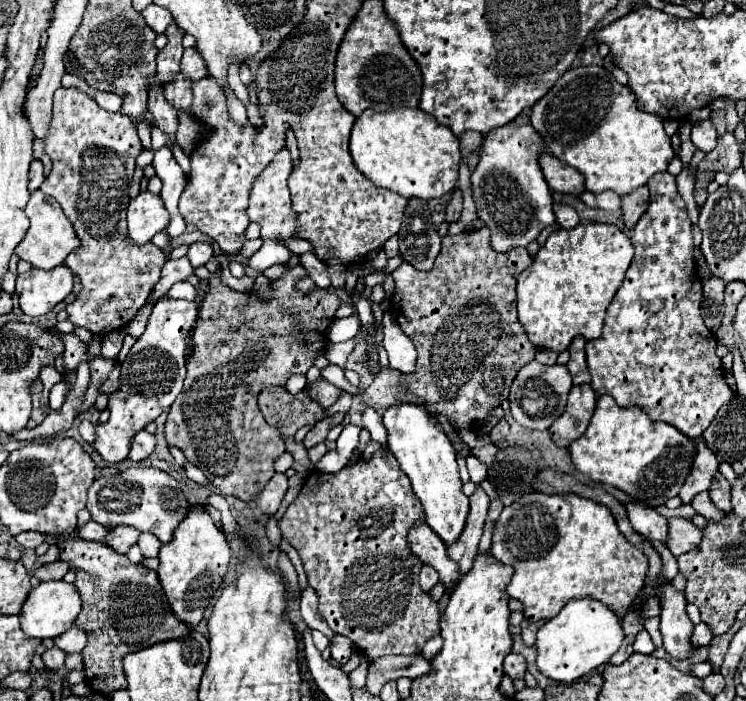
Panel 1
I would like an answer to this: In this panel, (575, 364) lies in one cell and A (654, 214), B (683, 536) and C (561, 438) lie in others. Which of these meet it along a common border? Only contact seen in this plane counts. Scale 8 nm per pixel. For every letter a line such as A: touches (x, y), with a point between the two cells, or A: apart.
A: touches (586, 362)
B: apart
C: touches (580, 384)

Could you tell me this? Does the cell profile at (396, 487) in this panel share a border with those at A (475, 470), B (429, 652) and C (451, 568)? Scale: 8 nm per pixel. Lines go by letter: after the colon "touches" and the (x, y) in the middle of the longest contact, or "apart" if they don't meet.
A: apart
B: touches (427, 641)
C: touches (407, 542)

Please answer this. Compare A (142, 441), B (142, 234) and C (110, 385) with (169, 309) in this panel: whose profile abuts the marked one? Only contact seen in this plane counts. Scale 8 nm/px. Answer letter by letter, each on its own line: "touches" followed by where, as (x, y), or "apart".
A: touches (130, 441)
B: apart
C: touches (120, 381)

